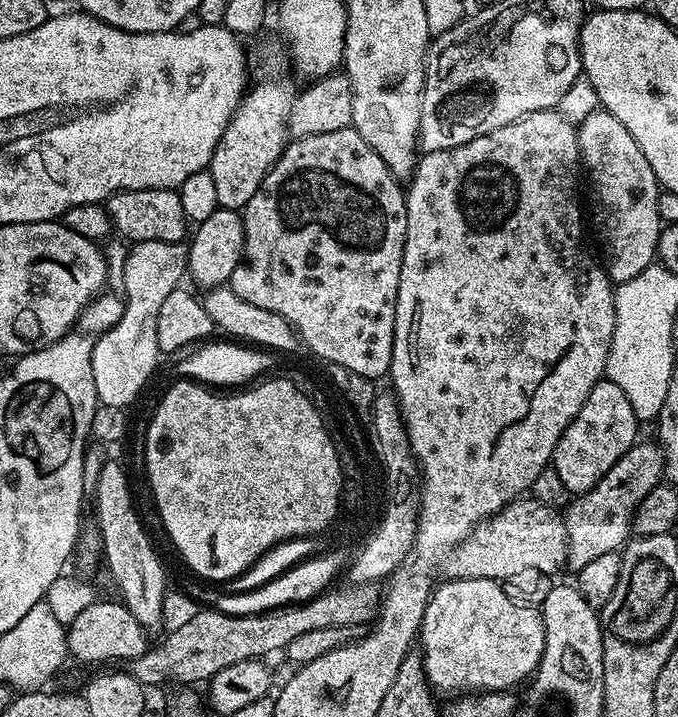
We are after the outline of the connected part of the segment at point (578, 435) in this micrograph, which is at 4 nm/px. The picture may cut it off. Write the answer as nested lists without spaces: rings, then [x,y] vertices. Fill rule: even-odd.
[[[602,378],[594,390],[590,390],[590,398],[582,402],[582,410],[578,410],[562,438],[558,438],[558,446],[552,455],[551,467],[562,478],[566,490],[571,494],[591,490],[610,470],[610,466],[614,466],[614,462],[618,462],[618,458],[637,443],[636,427],[638,421],[634,410],[630,410],[626,394],[622,394],[612,380]]]

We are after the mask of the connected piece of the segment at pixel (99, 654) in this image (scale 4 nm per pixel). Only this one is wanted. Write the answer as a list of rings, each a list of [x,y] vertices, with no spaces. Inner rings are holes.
[[[97,599],[67,625],[68,655],[72,660],[81,660],[84,664],[104,664],[107,660],[127,662],[148,651],[149,633],[125,604],[113,600]]]

